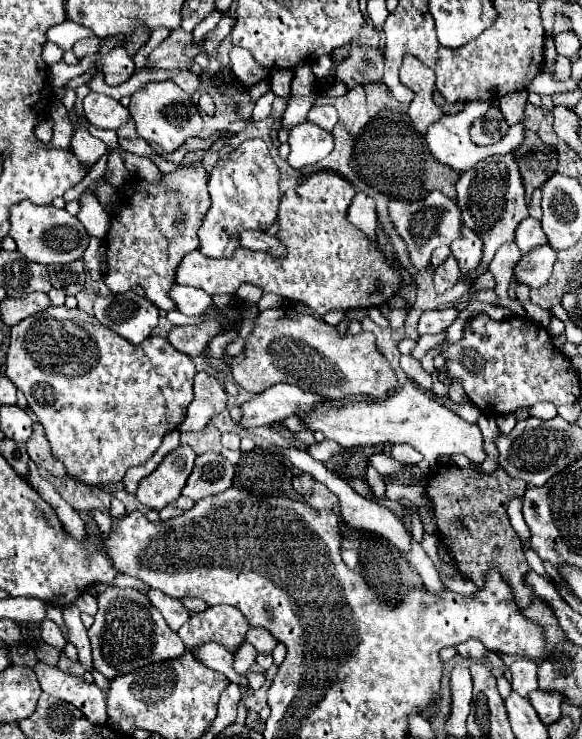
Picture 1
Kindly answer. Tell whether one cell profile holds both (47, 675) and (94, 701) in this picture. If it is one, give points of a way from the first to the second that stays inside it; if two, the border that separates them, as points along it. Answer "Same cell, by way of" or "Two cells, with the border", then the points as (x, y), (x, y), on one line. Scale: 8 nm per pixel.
Same cell, by way of (69, 695), (94, 699)

